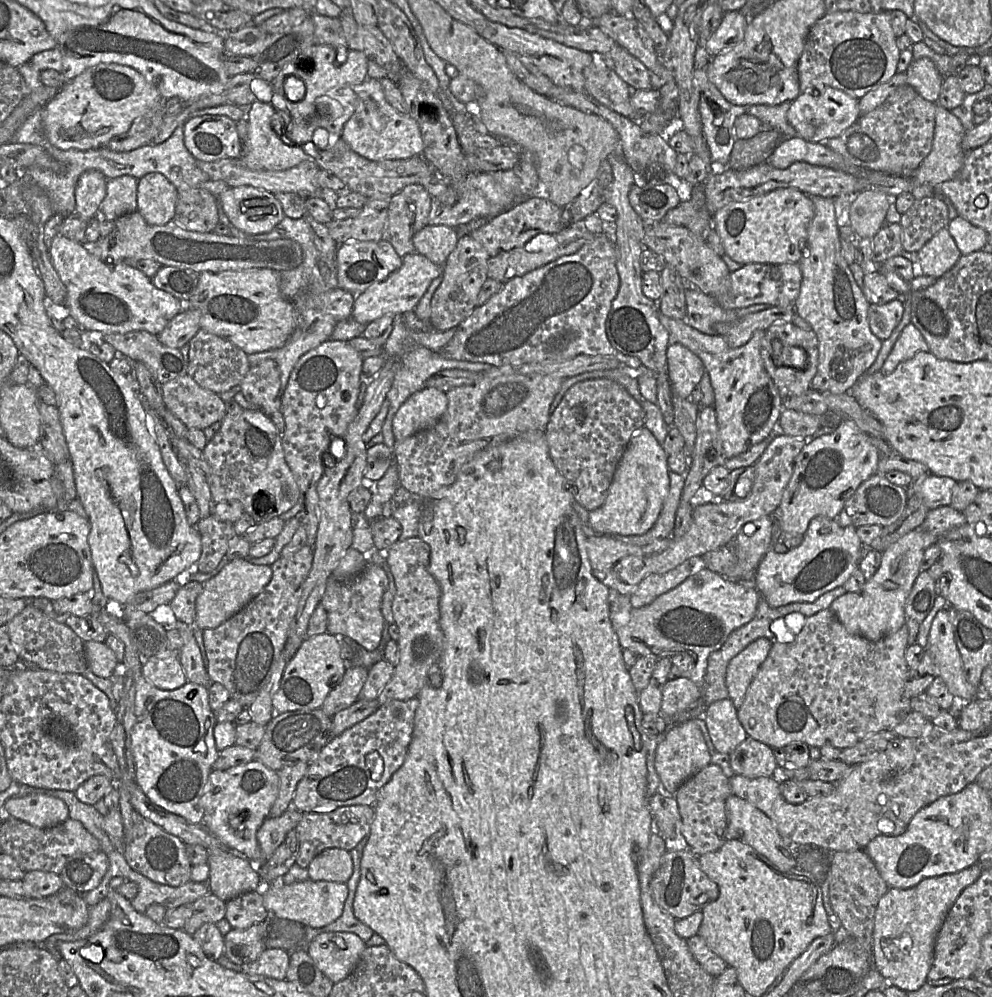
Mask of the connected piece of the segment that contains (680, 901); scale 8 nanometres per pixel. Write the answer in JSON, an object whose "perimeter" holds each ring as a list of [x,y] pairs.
{"perimeter":[[[689,848],[667,850],[661,858],[660,865],[650,880],[650,891],[656,904],[675,920],[701,911],[702,907],[717,899],[719,889],[701,870],[698,856]]]}

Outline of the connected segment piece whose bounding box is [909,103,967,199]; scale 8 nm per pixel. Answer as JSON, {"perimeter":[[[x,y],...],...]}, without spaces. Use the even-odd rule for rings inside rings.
{"perimeter":[[[937,103],[935,112],[935,127],[932,148],[928,156],[922,161],[914,172],[910,173],[914,188],[911,194],[915,199],[934,196],[938,184],[955,178],[960,172],[967,152],[962,148],[965,129],[959,119],[949,110]]]}

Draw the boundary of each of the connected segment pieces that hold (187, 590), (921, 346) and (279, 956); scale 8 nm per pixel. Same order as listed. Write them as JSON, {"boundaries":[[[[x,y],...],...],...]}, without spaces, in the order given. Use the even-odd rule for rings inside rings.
{"boundaries":[[[[186,579],[173,581],[178,581],[181,587],[168,606],[168,615],[179,622],[195,626],[196,599],[203,589],[203,584]]],[[[910,322],[902,330],[889,356],[882,365],[880,372],[884,375],[888,375],[893,372],[900,363],[911,359],[918,352],[928,351],[929,347],[921,332]]],[[[280,948],[265,949],[258,959],[242,965],[242,971],[250,975],[262,975],[276,980],[286,980],[290,953]]]]}

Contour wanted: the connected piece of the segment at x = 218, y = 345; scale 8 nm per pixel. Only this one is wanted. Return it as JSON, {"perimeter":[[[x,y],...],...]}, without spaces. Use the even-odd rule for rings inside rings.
{"perimeter":[[[200,329],[189,341],[188,375],[201,387],[221,394],[240,385],[250,370],[248,355],[230,341]]]}

